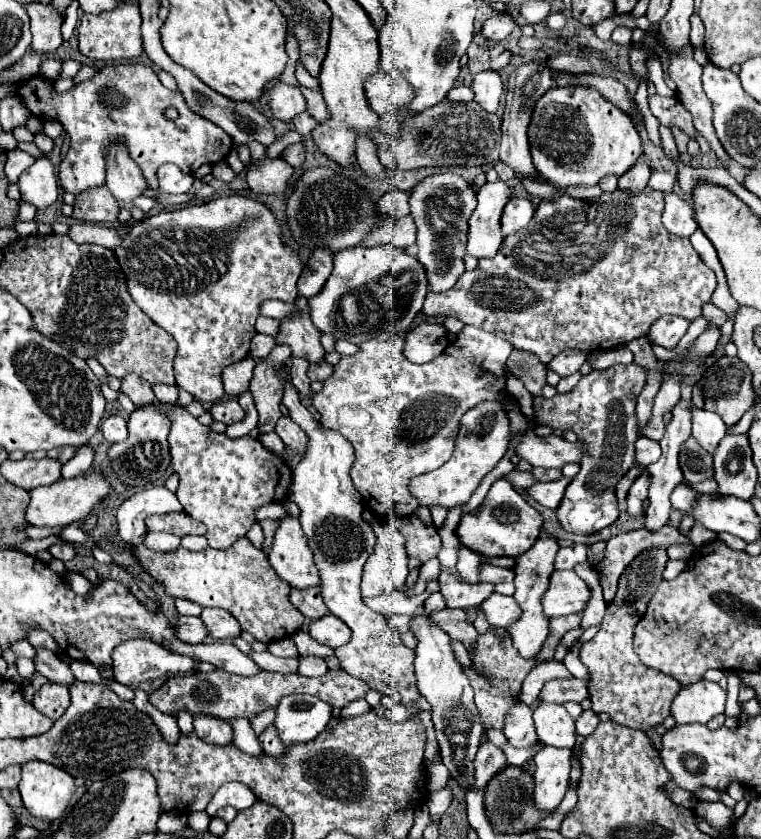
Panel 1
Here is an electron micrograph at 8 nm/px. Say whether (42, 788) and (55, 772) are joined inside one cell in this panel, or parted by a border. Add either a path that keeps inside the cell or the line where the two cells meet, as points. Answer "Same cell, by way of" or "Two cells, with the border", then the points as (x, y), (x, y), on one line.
Same cell, by way of (49, 781)

